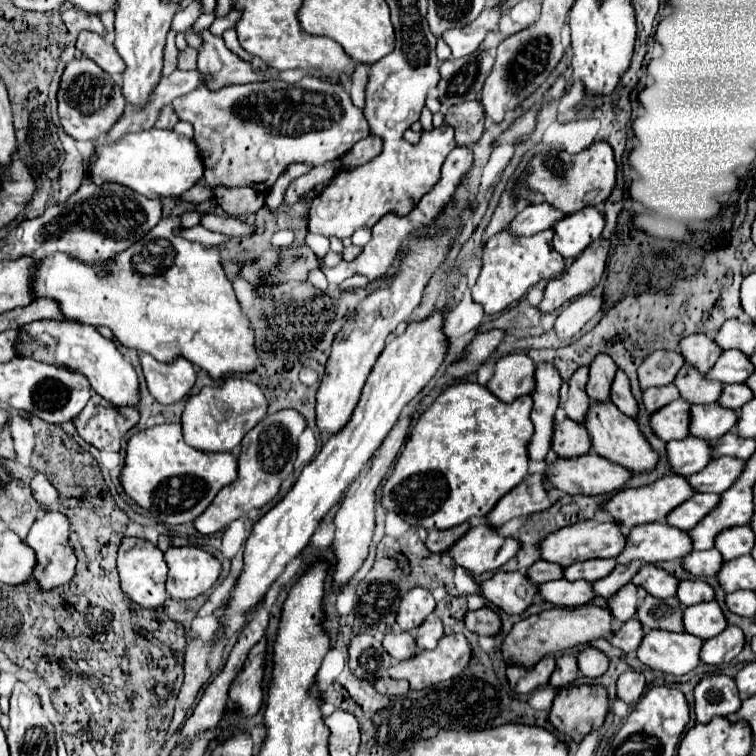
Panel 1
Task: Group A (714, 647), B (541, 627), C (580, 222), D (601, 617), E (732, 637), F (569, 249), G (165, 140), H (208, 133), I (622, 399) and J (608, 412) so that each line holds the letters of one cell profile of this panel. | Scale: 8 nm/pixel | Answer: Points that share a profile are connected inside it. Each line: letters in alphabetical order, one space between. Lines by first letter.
A E
B D
C F
G
H
I
J

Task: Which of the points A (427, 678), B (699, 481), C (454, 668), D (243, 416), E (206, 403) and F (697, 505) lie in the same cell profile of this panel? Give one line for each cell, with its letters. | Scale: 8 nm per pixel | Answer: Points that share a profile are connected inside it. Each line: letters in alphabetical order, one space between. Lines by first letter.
A C
B
D E
F

